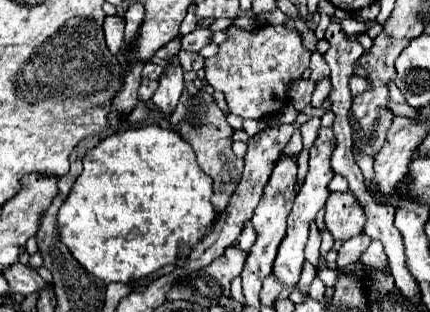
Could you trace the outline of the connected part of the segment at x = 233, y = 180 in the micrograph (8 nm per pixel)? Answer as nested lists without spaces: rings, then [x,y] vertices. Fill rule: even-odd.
[[[185,72],[183,80],[185,80],[185,88],[179,98],[179,106],[171,116],[171,128],[175,128],[181,134],[181,138],[191,144],[191,148],[197,154],[197,162],[201,170],[213,178],[213,198],[211,198],[213,208],[217,212],[223,212],[229,204],[231,194],[239,184],[239,178],[243,172],[243,160],[233,154],[231,150],[233,128],[227,124],[225,114],[219,110],[213,96],[205,92],[203,80],[199,80],[195,72]]]

